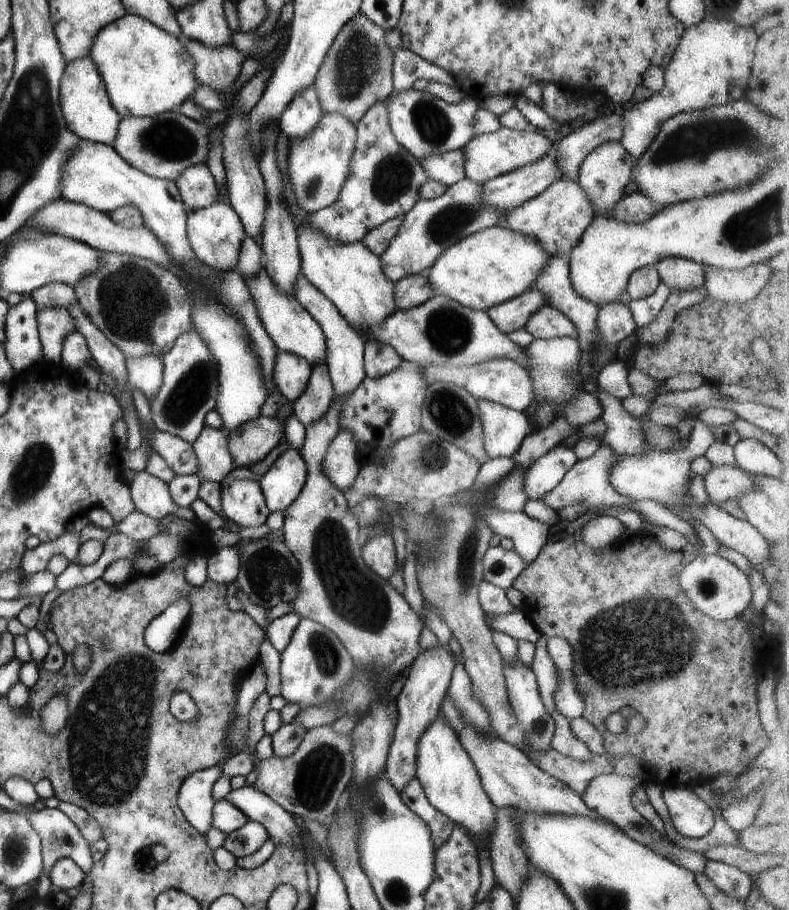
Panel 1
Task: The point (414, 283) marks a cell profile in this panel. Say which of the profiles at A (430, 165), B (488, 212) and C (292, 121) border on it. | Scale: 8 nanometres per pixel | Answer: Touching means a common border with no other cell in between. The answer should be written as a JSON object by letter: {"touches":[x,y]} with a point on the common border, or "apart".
{"A":"apart","B":{"touches":[409,274]},"C":"apart"}

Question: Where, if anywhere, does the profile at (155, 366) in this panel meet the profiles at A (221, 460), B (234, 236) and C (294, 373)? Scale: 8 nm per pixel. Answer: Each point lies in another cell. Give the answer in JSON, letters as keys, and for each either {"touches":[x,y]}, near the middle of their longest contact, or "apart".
{"A":"apart","B":"apart","C":"apart"}

